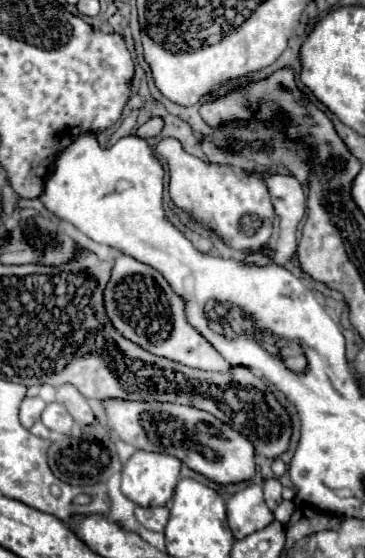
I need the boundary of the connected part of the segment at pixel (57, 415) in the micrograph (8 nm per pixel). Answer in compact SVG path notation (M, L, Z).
M50 403L44 409L40 419L50 431L56 431L56 433L70 433L70 429L74 425L74 419L70 417L70 413L60 403Z

